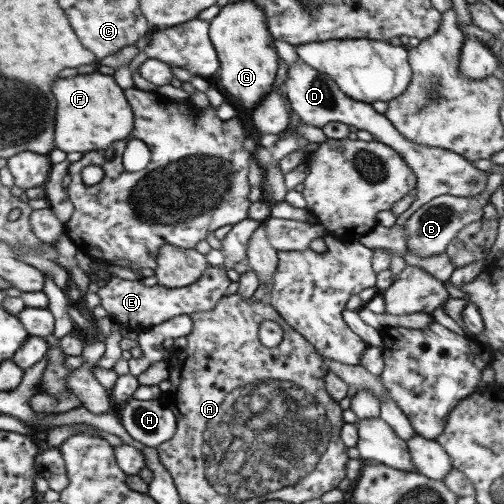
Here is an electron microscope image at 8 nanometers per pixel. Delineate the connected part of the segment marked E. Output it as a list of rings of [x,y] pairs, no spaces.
[[[223,265],[209,266],[194,284],[182,288],[166,288],[165,286],[145,286],[141,280],[122,280],[109,277],[103,287],[99,287],[98,296],[108,316],[116,318],[122,329],[139,331],[162,324],[178,316],[192,315],[200,311],[212,310],[219,300],[227,294],[230,279]]]

